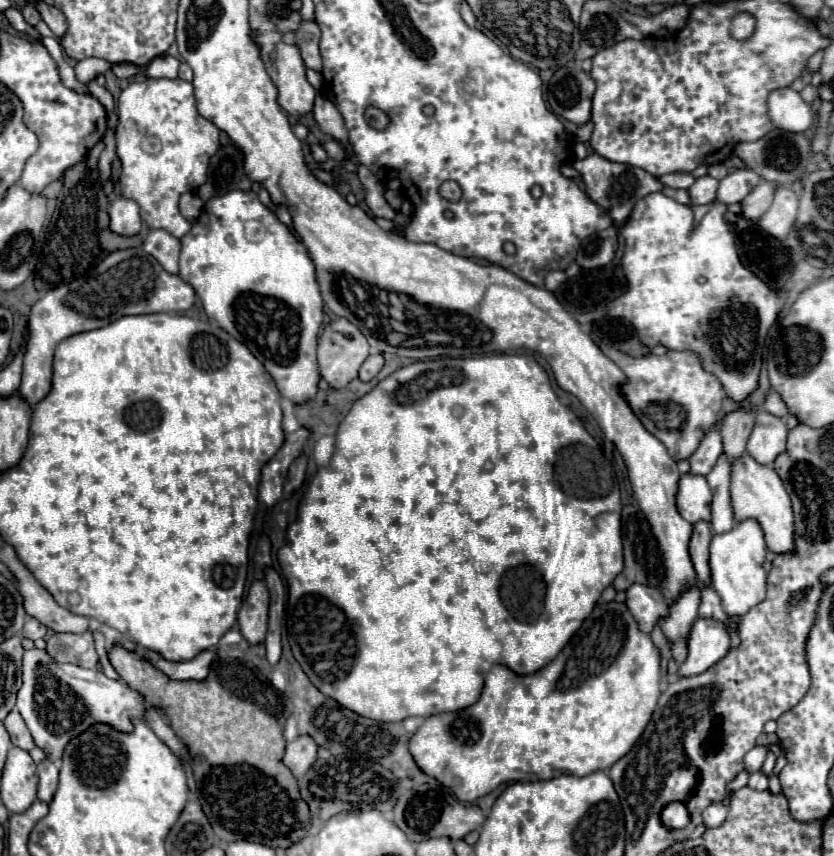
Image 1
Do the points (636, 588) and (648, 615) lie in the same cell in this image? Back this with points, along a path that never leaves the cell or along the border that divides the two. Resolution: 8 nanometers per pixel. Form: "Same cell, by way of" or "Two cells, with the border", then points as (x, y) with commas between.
Same cell, by way of (652, 606)

